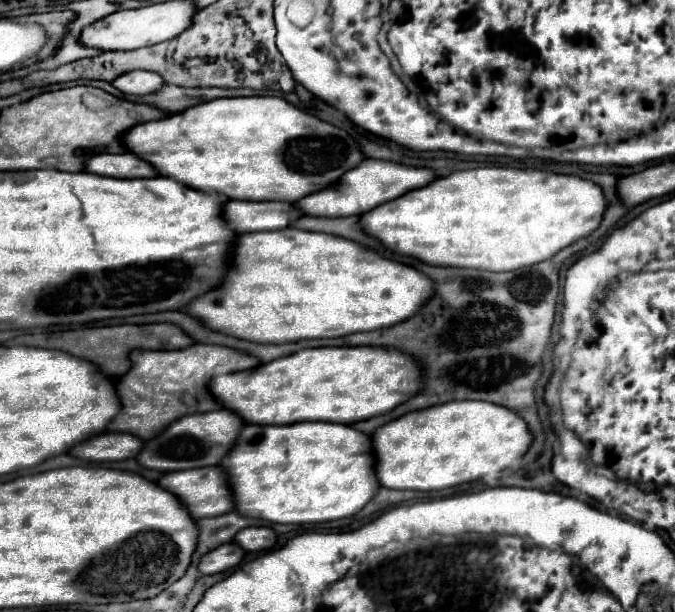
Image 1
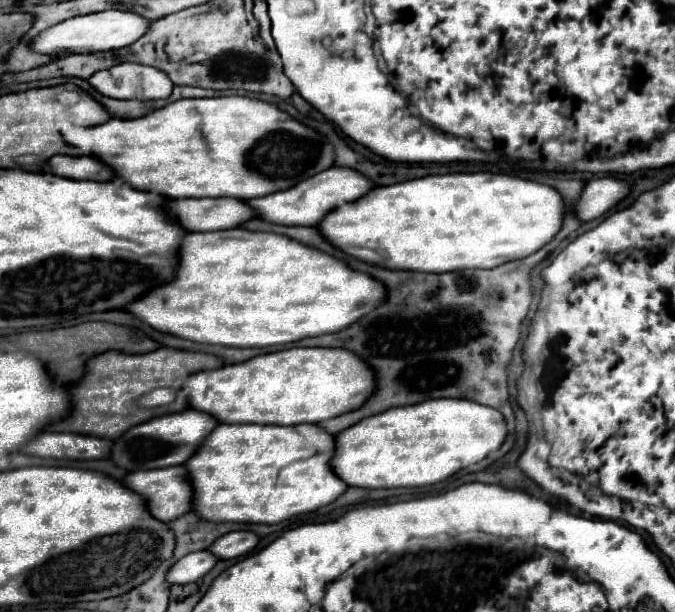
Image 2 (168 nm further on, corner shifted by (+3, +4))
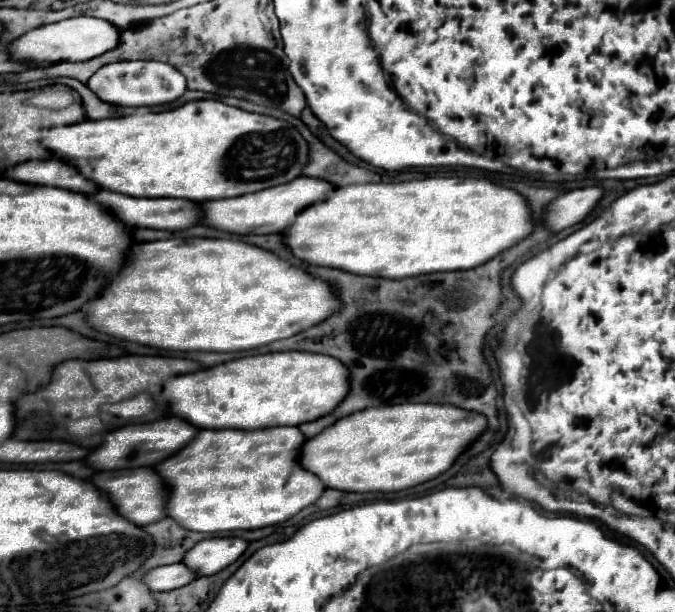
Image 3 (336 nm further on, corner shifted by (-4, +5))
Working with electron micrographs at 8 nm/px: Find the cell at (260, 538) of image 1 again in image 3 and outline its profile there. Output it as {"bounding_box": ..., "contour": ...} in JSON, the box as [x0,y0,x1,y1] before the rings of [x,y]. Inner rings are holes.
{"bounding_box":[183,538,249,576],"contour":[[[207,538],[197,542],[183,558],[183,562],[195,570],[199,576],[211,576],[233,564],[245,550],[249,542],[243,538]]]}

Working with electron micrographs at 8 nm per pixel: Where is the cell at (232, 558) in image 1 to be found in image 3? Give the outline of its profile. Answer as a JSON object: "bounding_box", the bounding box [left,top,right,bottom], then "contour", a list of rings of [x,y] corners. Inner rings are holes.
{"bounding_box":[143,562,197,592],"contour":[[[179,562],[179,564],[169,564],[169,566],[153,568],[151,572],[147,572],[147,576],[143,578],[143,582],[153,592],[167,592],[167,590],[181,588],[181,586],[189,584],[195,578],[197,578],[195,570],[191,570],[183,562]]]}

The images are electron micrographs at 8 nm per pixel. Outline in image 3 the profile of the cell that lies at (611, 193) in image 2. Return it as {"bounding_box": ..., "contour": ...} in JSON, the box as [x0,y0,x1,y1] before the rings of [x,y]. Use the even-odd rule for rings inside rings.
{"bounding_box":[547,186,605,232],"contour":[[[589,186],[559,196],[549,204],[549,214],[547,214],[549,228],[553,232],[561,232],[563,228],[583,222],[591,214],[591,210],[599,204],[603,194],[605,192],[601,186]]]}

